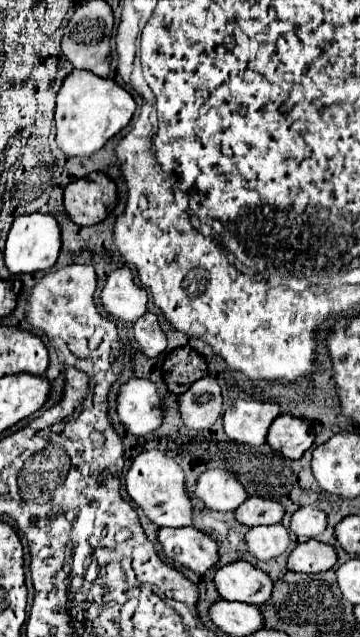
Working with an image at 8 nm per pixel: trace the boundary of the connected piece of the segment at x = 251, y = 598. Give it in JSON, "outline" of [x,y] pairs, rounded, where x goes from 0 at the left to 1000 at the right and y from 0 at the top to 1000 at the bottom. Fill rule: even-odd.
{"outline":[[[650,881],[611,890],[594,903],[594,915],[617,940],[672,947],[733,947],[756,931],[750,906],[689,881]]]}

